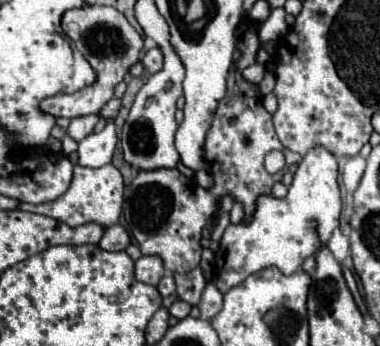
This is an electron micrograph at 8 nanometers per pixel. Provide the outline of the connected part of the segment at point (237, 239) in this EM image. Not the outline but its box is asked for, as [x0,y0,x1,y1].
[215,146,341,294]

